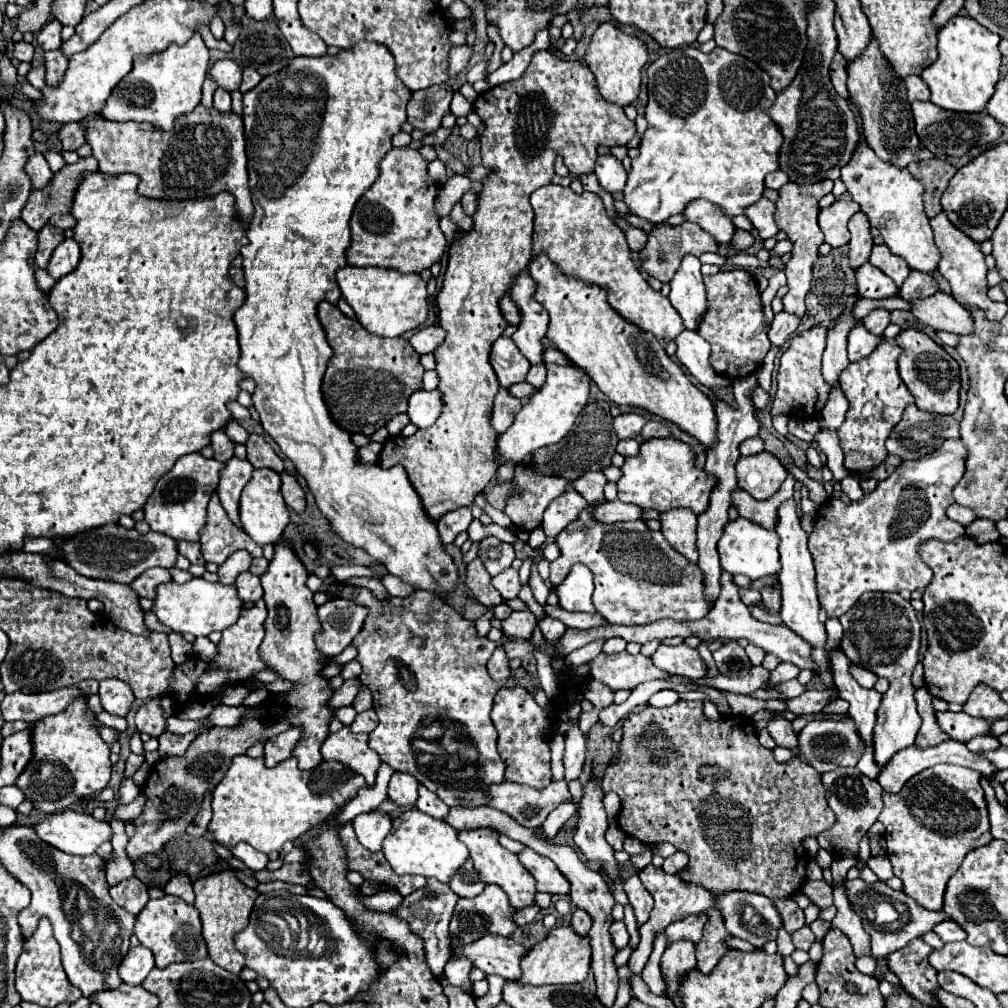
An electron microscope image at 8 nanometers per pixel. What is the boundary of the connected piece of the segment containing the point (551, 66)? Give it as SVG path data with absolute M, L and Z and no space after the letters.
M538 50L532 56L526 72L512 82L504 82L500 86L490 88L480 94L474 102L476 114L486 124L482 142L482 166L494 168L490 176L484 178L482 194L478 196L478 210L472 216L474 228L470 232L462 232L452 250L448 268L444 272L442 288L436 296L438 304L438 324L446 330L444 344L434 352L436 356L436 372L440 376L440 394L444 396L444 408L440 418L432 424L432 428L418 429L412 436L390 436L384 442L378 464L390 468L400 464L406 468L412 488L418 492L422 500L424 512L432 522L438 522L446 512L452 512L462 506L472 506L474 498L492 482L500 462L496 462L496 442L498 434L490 424L492 404L500 390L496 374L490 366L490 348L502 336L508 322L500 314L500 298L510 292L514 280L522 270L528 268L532 260L532 222L534 212L530 206L530 194L540 186L548 184L554 176L554 158L562 156L570 176L590 174L594 170L594 162L598 158L596 148L600 144L618 146L628 144L634 136L634 122L628 120L624 110L608 100L604 100L598 92L596 78L588 66L562 60L548 50Z

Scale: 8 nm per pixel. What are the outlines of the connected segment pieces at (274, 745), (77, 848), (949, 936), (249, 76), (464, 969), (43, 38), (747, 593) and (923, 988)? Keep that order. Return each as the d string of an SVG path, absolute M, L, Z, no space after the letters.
M290 728L290 730L280 732L278 736L270 738L264 744L264 764L268 768L272 768L272 766L280 764L282 760L290 758L298 740L300 740L300 730L298 728Z
M76 810L48 814L32 828L36 830L36 836L40 836L42 842L76 856L94 854L96 848L112 836L108 822L100 822L90 814Z
M948 920L942 922L938 926L934 926L934 932L944 940L944 942L956 942L956 940L966 940L964 930L960 930L960 926L956 926L956 922Z
M245 68L242 74L242 83L239 88L240 92L245 93L251 90L259 84L260 80L262 80L262 76L254 68Z
M452 958L448 966L444 966L444 974L448 982L464 988L468 994L472 994L472 982L468 978L470 970L472 970L472 962L468 962L468 958Z
M50 20L36 36L36 42L42 46L42 50L56 50L62 44L60 38L62 32L62 22L60 20Z
M740 588L740 598L746 606L760 606L762 598L758 590L748 590L748 588Z
M918 938L912 940L906 948L892 952L888 956L888 966L900 978L908 994L930 1006L940 1006L932 996L932 990L938 988L938 980L936 980L936 970L932 970L928 962L930 952L932 948L924 944L922 938Z

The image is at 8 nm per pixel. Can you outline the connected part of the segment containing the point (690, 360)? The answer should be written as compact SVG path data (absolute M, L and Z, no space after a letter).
M684 330L676 338L676 344L678 344L676 358L688 368L688 372L702 386L706 386L706 388L728 388L728 386L732 386L730 380L726 380L724 376L714 372L714 368L710 364L710 346L698 332Z

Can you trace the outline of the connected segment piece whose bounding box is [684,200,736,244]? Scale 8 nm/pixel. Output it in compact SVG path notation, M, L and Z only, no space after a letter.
M696 200L690 202L684 210L684 218L690 222L696 222L702 230L710 232L718 244L730 244L732 234L736 232L736 226L732 224L732 218L720 210L720 206L712 206L712 202Z

